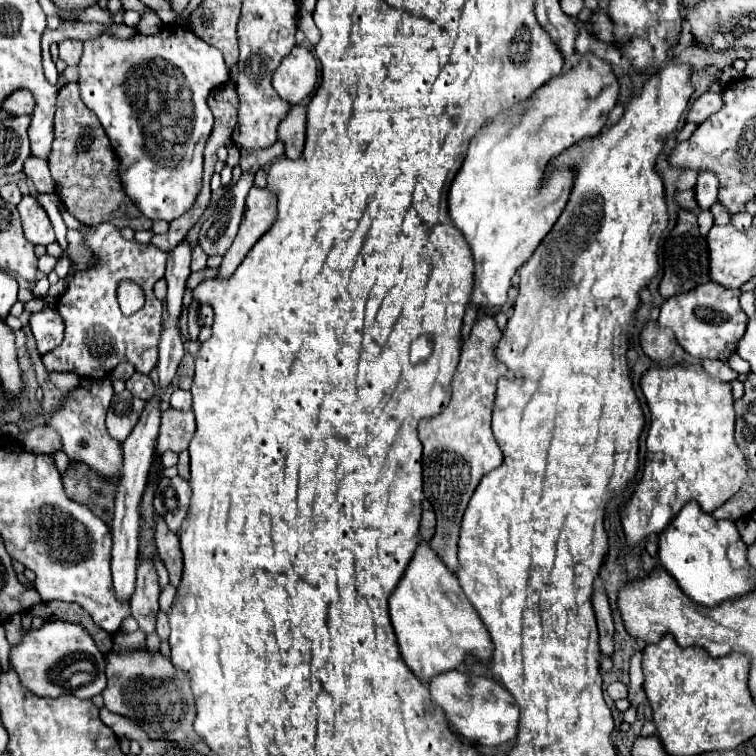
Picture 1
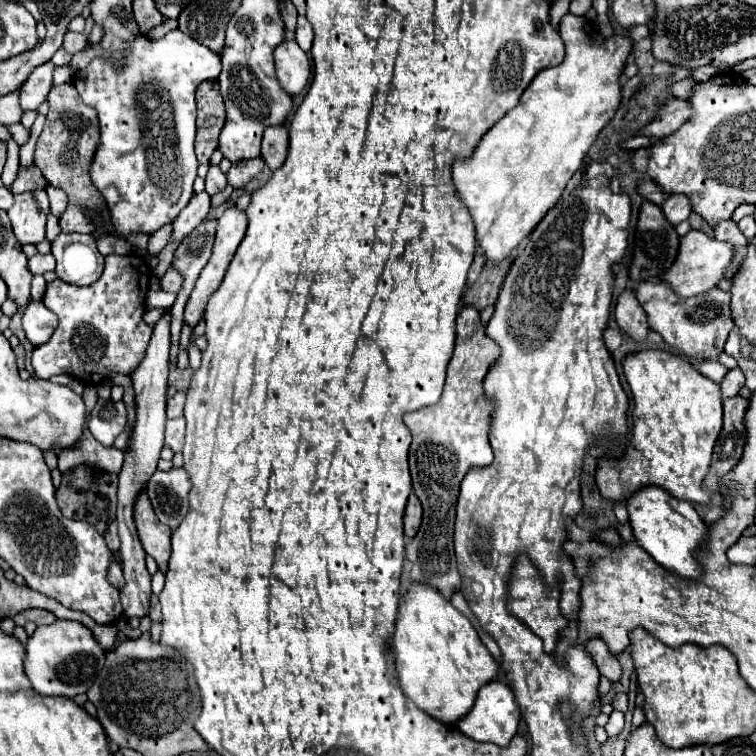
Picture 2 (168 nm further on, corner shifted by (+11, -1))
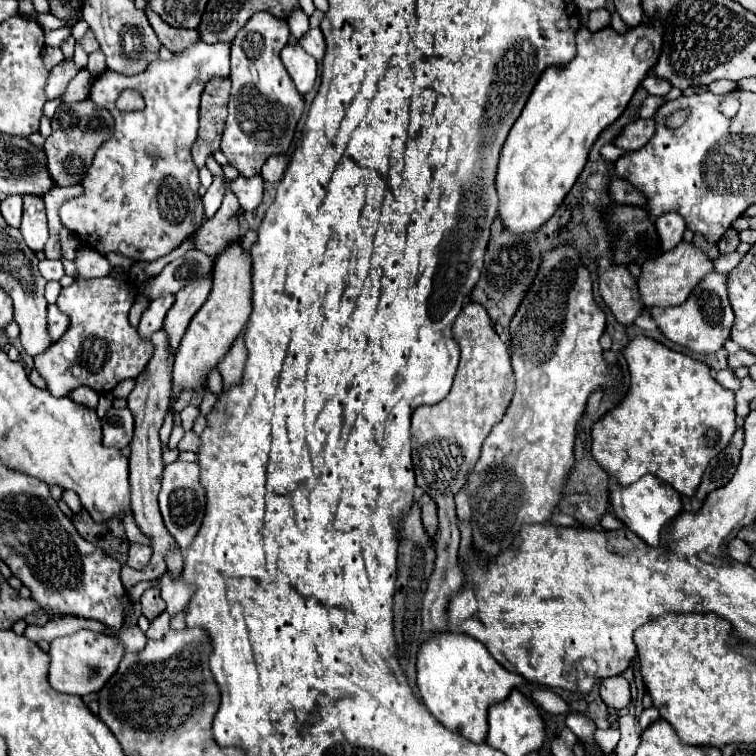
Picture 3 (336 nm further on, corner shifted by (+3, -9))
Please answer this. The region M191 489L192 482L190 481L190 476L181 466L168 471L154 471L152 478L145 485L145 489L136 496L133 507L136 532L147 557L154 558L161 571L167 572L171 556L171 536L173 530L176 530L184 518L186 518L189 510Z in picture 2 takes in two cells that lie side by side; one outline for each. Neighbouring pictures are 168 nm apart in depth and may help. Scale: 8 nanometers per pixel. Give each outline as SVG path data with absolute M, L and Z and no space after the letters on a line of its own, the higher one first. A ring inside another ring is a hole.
M183 466L168 471L156 470L145 488L160 522L176 530L189 510L192 482L188 472Z
M146 488L136 496L133 516L140 544L142 544L147 557L154 558L161 571L167 572L171 556L173 529L163 525L158 519L151 505L150 498L148 498Z

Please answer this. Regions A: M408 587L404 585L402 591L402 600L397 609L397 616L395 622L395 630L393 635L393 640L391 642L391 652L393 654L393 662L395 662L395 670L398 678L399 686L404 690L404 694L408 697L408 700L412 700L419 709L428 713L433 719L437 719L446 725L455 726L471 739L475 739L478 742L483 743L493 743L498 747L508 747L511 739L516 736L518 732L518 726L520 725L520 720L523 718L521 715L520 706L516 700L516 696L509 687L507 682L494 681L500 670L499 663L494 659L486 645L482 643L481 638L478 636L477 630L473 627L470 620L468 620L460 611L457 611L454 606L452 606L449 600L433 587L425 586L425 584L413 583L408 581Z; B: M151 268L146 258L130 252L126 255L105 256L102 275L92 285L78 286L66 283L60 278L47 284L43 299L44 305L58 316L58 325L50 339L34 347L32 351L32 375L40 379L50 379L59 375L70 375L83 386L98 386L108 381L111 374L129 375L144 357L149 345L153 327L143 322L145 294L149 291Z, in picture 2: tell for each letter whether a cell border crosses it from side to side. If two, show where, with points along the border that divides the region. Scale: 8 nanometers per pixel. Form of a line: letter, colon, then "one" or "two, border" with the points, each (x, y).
A: two, border (492, 680), (487, 682), (476, 693), (473, 704), (457, 724)
B: one

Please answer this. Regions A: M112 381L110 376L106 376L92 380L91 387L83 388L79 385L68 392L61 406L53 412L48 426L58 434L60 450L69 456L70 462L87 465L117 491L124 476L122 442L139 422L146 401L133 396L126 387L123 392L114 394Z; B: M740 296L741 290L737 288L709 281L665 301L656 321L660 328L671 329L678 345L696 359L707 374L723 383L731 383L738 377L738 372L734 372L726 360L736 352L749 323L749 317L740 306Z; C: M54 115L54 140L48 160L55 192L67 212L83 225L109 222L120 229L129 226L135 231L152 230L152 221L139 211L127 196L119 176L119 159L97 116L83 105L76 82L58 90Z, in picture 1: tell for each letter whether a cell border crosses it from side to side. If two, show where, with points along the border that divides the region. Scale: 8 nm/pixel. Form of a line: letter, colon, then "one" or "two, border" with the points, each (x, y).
A: two, border (114, 394), (107, 408), (105, 425), (106, 430), (121, 443)
B: two, border (725, 361), (723, 359), (705, 358), (698, 362)
C: one

